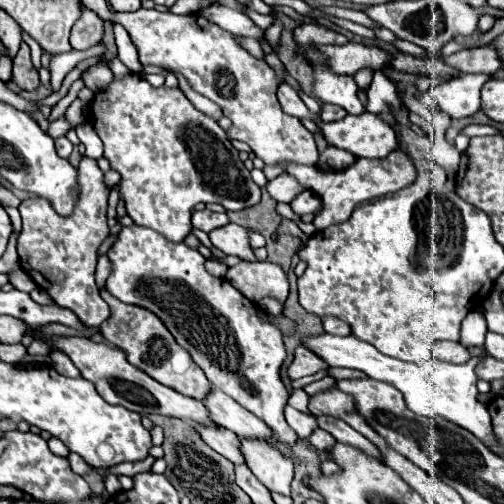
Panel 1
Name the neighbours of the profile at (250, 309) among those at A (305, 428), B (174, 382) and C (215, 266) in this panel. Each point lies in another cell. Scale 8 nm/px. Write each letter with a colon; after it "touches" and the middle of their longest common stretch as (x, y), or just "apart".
A: touches (288, 424)
B: touches (166, 327)
C: touches (209, 272)

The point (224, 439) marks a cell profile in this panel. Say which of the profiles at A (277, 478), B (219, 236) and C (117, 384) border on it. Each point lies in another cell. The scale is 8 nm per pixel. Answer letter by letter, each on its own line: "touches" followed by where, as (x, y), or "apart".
A: touches (242, 451)
B: apart
C: touches (204, 425)

